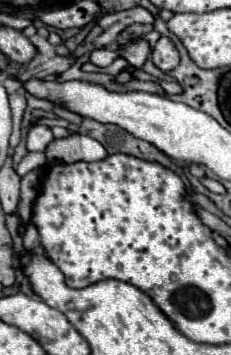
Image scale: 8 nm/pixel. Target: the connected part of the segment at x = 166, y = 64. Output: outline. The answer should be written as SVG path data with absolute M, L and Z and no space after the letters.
M161 37L151 53L151 61L161 69L161 71L173 71L177 65L179 65L179 53L175 49L175 45L167 39L167 37Z

